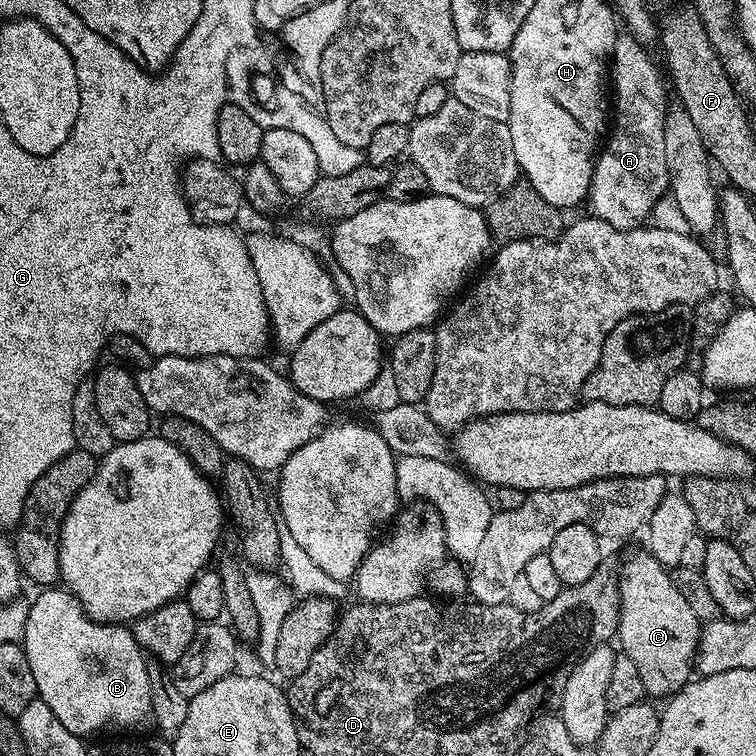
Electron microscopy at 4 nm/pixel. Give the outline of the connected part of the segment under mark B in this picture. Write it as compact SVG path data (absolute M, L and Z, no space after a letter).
M48 586L43 589L44 592L35 601L34 599L28 605L28 617L26 618L26 634L22 641L26 658L30 658L30 670L34 670L34 682L36 683L36 694L39 699L54 710L58 722L70 730L70 734L81 738L89 738L95 732L112 732L115 728L136 728L139 724L149 723L152 720L152 679L148 673L149 661L146 659L144 649L140 648L136 639L132 637L131 627L124 624L103 624L97 620L91 620L84 612L84 607L79 604L72 596L72 593L60 586Z

